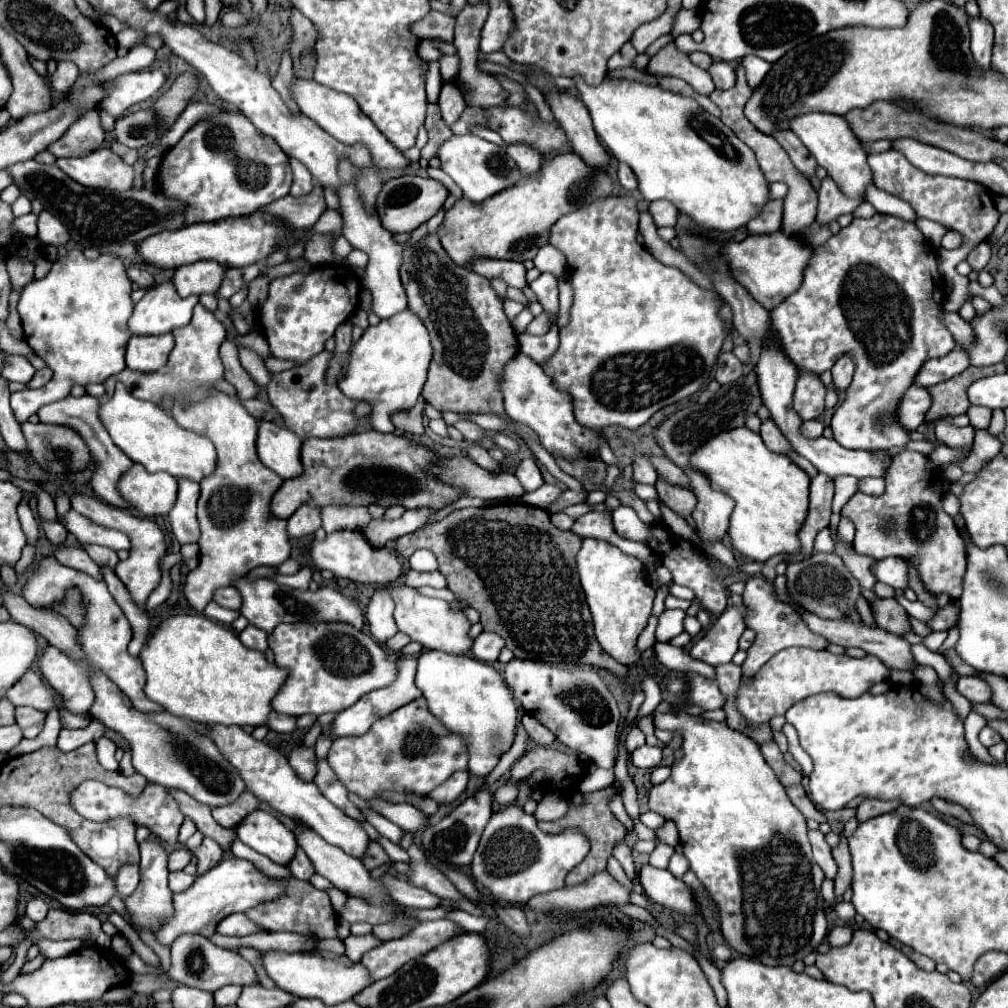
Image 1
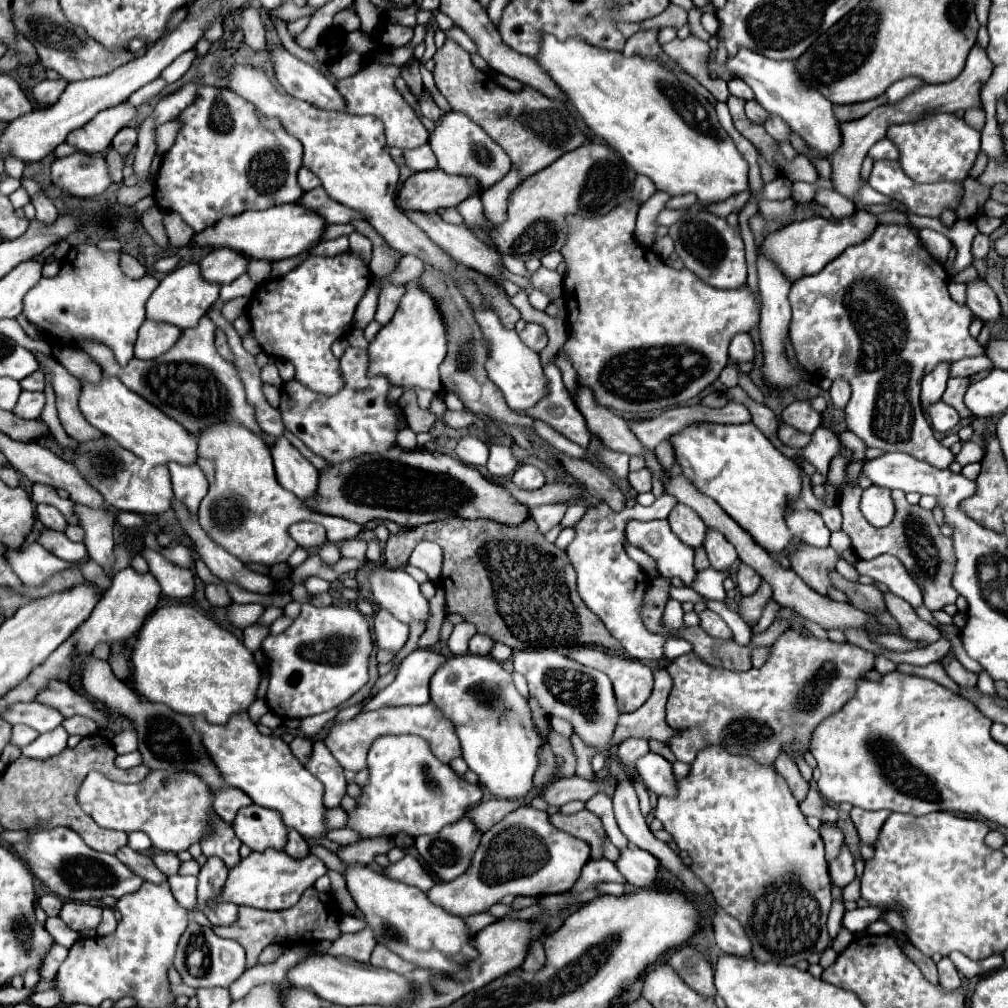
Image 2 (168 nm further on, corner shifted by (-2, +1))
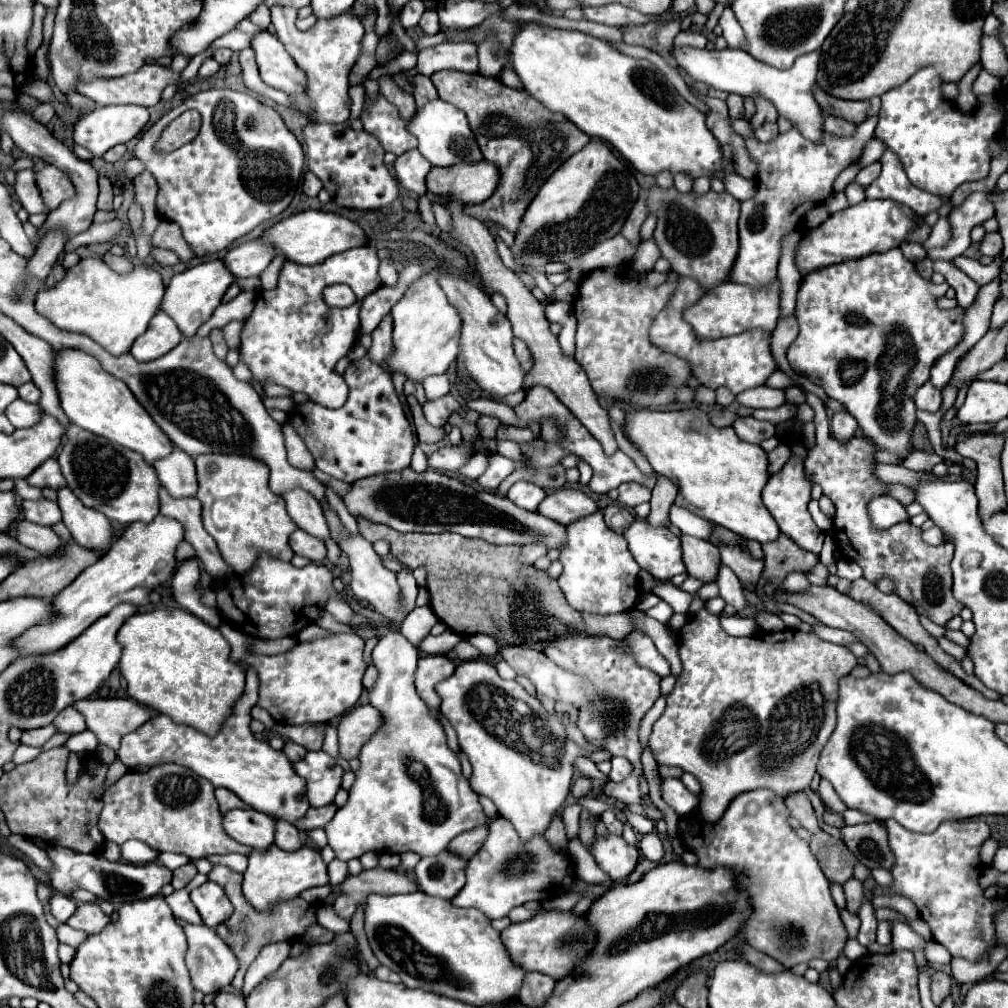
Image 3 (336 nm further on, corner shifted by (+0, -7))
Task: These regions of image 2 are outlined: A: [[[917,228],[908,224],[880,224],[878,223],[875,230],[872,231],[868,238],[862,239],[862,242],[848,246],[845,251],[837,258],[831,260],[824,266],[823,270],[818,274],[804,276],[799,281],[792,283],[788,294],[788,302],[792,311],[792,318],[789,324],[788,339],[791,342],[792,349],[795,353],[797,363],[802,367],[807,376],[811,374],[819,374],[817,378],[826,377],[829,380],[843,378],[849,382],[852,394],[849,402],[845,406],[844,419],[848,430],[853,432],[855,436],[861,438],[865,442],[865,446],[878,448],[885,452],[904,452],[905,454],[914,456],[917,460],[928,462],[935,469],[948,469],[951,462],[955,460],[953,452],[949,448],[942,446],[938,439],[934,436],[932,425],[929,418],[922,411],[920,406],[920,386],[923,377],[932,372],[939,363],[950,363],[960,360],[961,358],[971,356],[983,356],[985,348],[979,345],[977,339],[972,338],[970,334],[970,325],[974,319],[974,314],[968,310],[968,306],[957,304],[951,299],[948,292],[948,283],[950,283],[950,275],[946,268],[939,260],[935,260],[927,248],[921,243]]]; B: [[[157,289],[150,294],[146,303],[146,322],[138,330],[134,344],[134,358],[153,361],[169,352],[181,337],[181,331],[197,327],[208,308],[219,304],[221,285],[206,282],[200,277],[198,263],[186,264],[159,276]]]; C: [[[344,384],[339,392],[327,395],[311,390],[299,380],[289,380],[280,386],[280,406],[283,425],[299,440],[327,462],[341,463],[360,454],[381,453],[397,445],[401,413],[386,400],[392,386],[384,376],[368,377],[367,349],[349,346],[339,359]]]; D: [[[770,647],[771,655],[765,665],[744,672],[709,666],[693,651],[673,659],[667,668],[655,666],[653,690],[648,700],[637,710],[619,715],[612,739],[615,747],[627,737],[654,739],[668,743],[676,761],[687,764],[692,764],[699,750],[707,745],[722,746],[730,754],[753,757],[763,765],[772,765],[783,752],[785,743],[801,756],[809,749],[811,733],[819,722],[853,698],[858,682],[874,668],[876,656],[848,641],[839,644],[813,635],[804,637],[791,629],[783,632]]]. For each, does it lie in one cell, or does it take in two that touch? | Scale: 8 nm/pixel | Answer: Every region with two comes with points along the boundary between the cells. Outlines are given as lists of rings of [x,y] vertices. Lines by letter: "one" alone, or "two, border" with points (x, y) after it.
A: one
B: two, border (146, 321), (170, 323), (176, 325), (181, 330)
C: one
D: two, border (666, 668), (672, 684), (665, 702), (665, 721), (676, 731), (668, 743)

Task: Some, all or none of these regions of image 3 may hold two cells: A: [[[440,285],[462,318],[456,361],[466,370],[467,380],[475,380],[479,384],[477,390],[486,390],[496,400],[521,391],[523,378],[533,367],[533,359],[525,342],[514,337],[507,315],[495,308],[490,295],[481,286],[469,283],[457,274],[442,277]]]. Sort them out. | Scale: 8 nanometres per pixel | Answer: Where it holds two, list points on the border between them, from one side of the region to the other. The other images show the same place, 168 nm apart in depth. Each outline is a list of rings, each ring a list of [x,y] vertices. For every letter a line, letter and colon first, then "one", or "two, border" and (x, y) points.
A: two, border (514, 337), (512, 340), (514, 356), (520, 367), (526, 372)

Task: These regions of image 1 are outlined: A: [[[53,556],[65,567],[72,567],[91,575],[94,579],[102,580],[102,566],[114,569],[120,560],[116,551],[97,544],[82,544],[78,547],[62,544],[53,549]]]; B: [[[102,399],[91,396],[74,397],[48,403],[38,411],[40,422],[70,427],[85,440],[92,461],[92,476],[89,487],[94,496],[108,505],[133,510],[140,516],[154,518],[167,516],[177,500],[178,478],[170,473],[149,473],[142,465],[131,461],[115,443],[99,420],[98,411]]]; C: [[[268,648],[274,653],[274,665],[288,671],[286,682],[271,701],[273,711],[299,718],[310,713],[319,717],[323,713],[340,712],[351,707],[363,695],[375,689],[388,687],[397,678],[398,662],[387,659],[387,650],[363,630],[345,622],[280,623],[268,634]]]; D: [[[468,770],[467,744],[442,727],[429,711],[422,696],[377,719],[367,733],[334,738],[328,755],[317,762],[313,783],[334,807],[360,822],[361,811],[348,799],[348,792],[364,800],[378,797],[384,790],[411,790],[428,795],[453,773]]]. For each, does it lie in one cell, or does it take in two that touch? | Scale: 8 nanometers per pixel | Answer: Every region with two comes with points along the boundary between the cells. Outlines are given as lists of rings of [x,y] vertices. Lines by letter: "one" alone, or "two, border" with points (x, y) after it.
A: two, border (81, 545), (90, 556), (101, 566)
B: two, border (134, 464), (116, 482), (116, 491), (132, 509)
C: one
D: two, border (326, 757), (328, 765), (348, 791)

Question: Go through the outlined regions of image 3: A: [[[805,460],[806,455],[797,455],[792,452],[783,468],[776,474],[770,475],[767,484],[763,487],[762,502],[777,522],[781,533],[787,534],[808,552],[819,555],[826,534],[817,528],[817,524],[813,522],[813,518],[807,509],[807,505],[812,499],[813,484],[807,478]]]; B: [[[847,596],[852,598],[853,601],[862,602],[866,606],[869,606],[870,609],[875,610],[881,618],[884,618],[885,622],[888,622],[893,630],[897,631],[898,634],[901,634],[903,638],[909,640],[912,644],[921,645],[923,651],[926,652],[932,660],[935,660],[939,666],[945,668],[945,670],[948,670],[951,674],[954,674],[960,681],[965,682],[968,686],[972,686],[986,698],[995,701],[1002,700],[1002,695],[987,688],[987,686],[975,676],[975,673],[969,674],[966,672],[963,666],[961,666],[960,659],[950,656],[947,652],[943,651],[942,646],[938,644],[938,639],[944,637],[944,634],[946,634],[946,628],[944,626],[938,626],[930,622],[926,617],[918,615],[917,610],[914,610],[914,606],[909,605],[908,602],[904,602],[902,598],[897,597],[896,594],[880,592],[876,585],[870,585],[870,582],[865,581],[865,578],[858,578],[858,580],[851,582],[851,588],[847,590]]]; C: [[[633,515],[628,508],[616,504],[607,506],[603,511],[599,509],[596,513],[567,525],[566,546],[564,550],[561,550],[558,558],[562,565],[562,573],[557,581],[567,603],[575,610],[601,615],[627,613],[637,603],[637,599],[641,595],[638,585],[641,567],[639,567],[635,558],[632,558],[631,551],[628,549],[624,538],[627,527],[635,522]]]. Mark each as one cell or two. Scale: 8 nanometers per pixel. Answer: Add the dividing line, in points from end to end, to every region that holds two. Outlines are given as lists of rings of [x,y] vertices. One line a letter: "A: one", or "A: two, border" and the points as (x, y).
A: one
B: two, border (919, 615), (920, 623), (937, 639)
C: two, border (602, 511), (604, 523), (611, 530), (623, 535)

